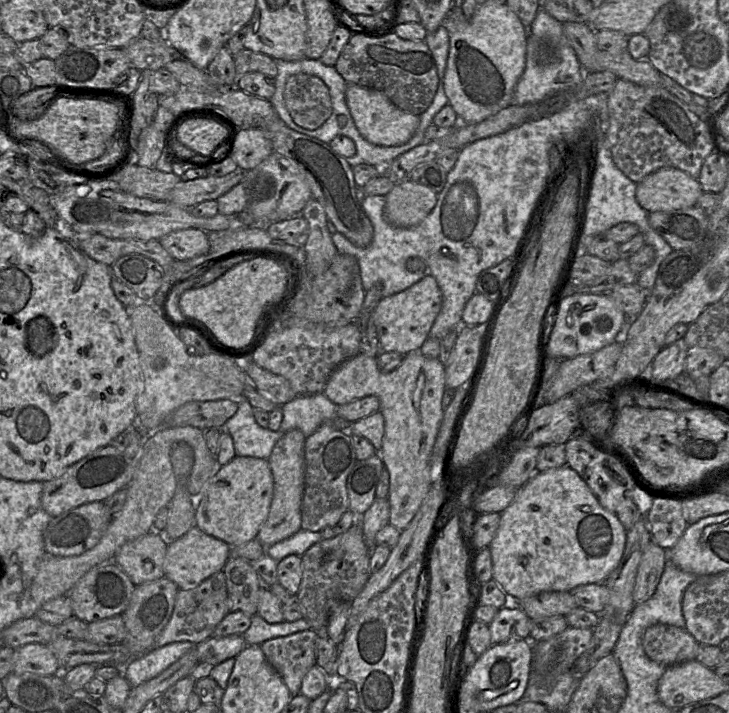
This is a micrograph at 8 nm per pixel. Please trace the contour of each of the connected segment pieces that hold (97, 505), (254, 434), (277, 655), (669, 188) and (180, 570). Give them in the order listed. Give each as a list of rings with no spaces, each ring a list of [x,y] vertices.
[[[91,502],[53,517],[44,533],[44,549],[46,555],[57,557],[78,556],[94,548],[105,534],[113,514],[104,502]]]
[[[245,398],[238,399],[239,405],[237,412],[221,428],[222,431],[229,433],[233,439],[236,456],[255,457],[268,459],[272,453],[275,444],[284,435],[281,430],[272,431],[269,428],[263,428],[254,418],[254,408]]]
[[[319,631],[296,632],[267,640],[261,649],[270,665],[279,673],[292,696],[300,693],[303,677],[316,665],[315,644]]]
[[[663,167],[637,183],[636,199],[648,212],[668,212],[696,205],[703,189],[686,172]]]
[[[194,525],[182,537],[168,540],[163,565],[165,578],[173,581],[179,589],[194,589],[204,580],[224,569],[229,560],[230,551],[231,547],[224,541],[207,535]]]

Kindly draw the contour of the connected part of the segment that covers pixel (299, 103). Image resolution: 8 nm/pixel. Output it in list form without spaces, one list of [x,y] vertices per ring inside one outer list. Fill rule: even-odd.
[[[308,74],[289,77],[284,102],[293,121],[303,128],[315,130],[332,114],[330,91],[322,79]]]

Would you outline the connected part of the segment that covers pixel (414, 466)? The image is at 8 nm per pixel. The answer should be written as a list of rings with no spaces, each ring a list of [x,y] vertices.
[[[420,351],[405,354],[401,364],[389,373],[379,370],[376,357],[359,353],[332,371],[323,390],[336,405],[370,395],[379,399],[379,411],[385,421],[379,452],[390,475],[389,524],[400,531],[410,524],[434,482],[431,455],[444,415],[441,402],[445,390],[445,366],[439,358],[428,358]]]

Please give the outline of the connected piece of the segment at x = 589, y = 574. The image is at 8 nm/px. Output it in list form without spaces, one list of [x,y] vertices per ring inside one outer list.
[[[568,465],[535,472],[519,489],[510,505],[500,513],[500,522],[488,545],[492,579],[511,598],[509,604],[545,591],[570,591],[591,583],[604,582],[618,565],[626,544],[627,530],[617,515],[601,506],[597,497]]]

